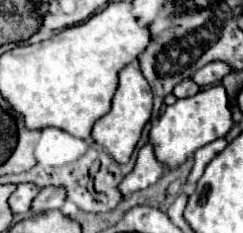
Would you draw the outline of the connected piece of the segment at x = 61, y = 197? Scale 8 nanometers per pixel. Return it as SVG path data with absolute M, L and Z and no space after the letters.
M49 185L49 187L43 187L39 191L39 195L35 197L31 209L33 213L41 213L41 211L49 211L49 209L59 209L63 203L65 203L65 187L55 187L55 185Z

